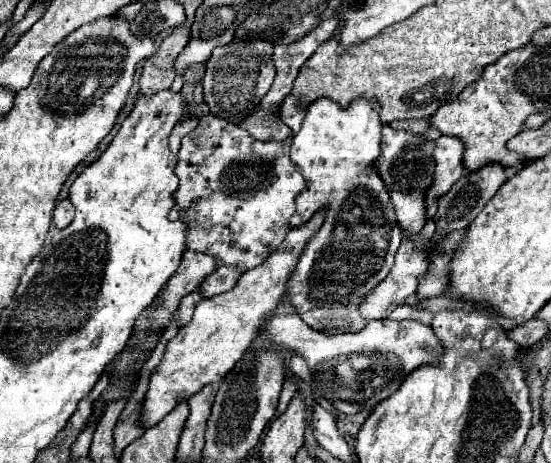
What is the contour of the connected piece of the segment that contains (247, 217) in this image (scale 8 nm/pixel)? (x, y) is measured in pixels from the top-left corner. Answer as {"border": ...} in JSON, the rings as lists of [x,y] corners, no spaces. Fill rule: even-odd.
{"border":[[[288,95],[282,105],[280,116],[281,120],[292,129],[293,134],[289,139],[285,141],[257,141],[253,137],[249,137],[249,133],[245,133],[241,127],[229,123],[229,121],[221,121],[219,117],[213,117],[211,113],[201,117],[199,119],[199,127],[185,135],[185,139],[181,141],[181,149],[179,149],[179,163],[175,167],[175,173],[179,177],[179,187],[177,187],[177,193],[173,195],[175,201],[177,201],[177,209],[181,209],[181,205],[189,205],[189,249],[195,249],[195,251],[205,251],[209,255],[213,255],[217,259],[217,265],[241,265],[241,269],[251,269],[251,267],[257,267],[261,265],[285,239],[285,235],[289,233],[289,219],[293,217],[295,213],[295,197],[301,193],[301,189],[305,187],[305,179],[301,177],[301,173],[295,169],[295,165],[289,161],[289,147],[291,147],[291,141],[293,141],[294,136],[300,130],[301,124],[305,116],[305,110],[298,108],[296,106],[296,97],[293,95]]]}

